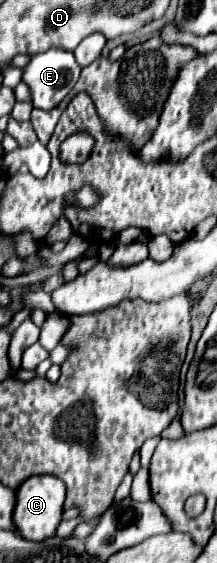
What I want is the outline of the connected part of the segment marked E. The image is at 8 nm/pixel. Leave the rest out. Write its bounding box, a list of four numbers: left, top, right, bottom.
[22,49,80,109]

